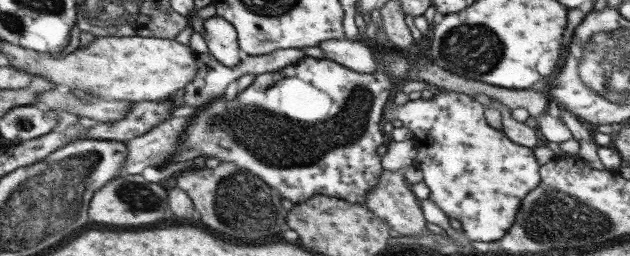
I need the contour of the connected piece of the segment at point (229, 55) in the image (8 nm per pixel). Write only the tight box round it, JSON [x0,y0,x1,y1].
[201,16,240,67]

